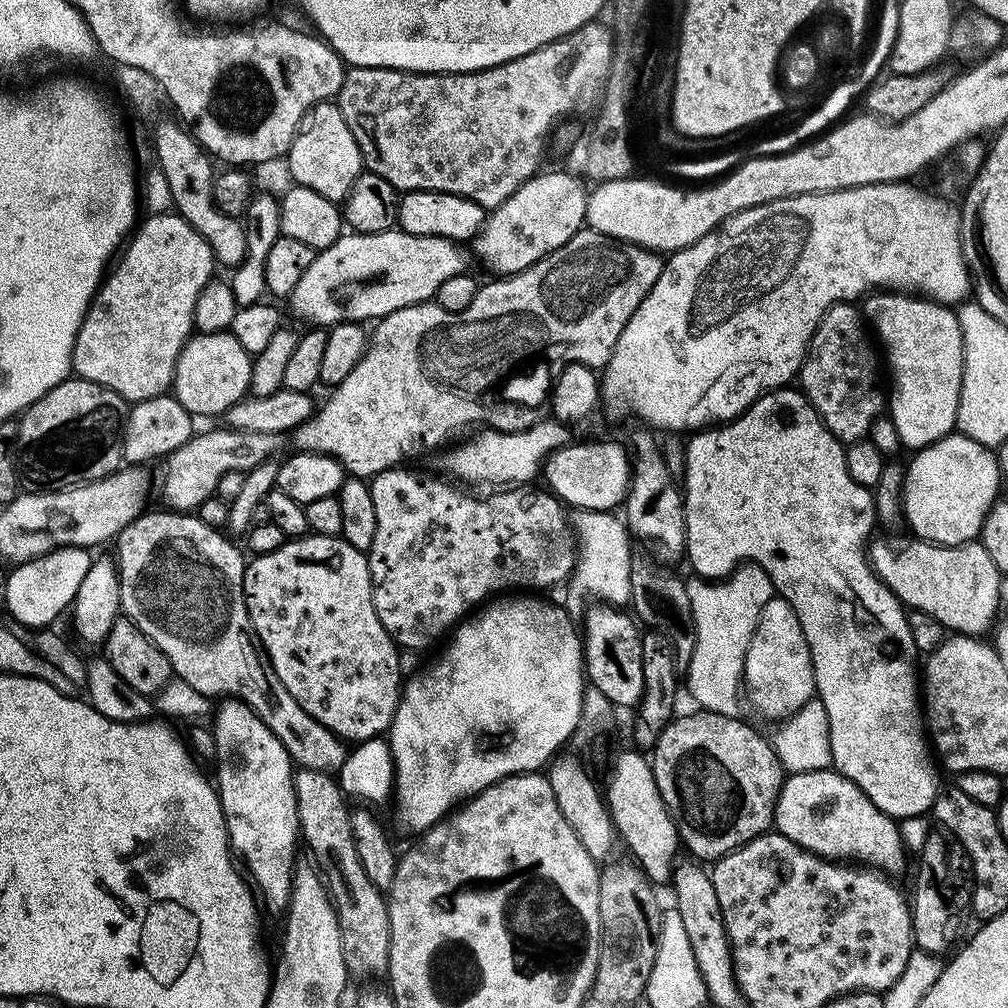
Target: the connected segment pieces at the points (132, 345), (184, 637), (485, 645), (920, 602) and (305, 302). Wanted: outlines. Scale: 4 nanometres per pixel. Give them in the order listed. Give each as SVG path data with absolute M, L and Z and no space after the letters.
M152 214L147 218L149 220L141 219L131 233L120 265L116 269L113 267L101 283L80 333L76 335L76 349L72 352L77 377L106 386L128 402L163 396L171 389L178 354L194 332L192 315L198 294L202 294L214 276L212 247L194 226L187 224L179 214Z
M145 510L136 520L130 522L125 529L121 530L120 535L114 540L116 546L116 556L114 555L114 563L116 572L120 576L120 610L127 619L134 622L134 626L138 626L138 630L142 630L142 634L146 634L146 638L150 638L150 642L154 642L154 646L158 646L158 650L162 650L162 654L166 654L166 658L170 662L173 673L179 679L185 680L198 693L209 698L231 698L245 704L250 710L254 710L254 714L258 714L258 718L262 718L262 722L266 722L266 726L270 726L272 733L279 738L282 746L288 751L289 756L300 768L309 768L310 770L318 770L319 772L327 772L329 774L339 773L340 767L344 765L344 759L348 757L350 751L349 745L341 740L339 736L335 736L326 726L322 726L322 722L318 722L310 714L306 714L306 710L302 710L302 706L298 706L298 702L294 698L294 694L290 694L290 690L286 690L286 686L282 686L282 682L278 678L278 674L274 674L272 664L266 659L265 653L262 651L262 645L257 637L252 619L248 613L246 606L246 598L244 597L244 570L246 567L246 556L243 551L239 552L230 541L224 537L223 531L206 526L206 522L200 520L199 515L185 514L183 511L163 510L164 512L151 512Z
M508 594L503 598L485 603L479 610L455 625L451 633L452 641L444 648L444 653L423 670L417 671L403 685L400 704L396 707L396 716L390 729L390 747L394 757L394 800L400 803L400 820L416 834L423 834L433 824L444 819L461 802L478 795L490 785L507 776L518 776L521 772L534 772L543 769L561 751L560 748L571 736L577 735L580 726L580 715L584 709L586 691L586 672L582 636L572 625L572 620L556 604L547 604L544 600L535 600L532 594Z
M919 538L911 539L873 539L869 543L868 562L876 571L876 577L900 599L901 604L930 614L930 618L937 620L946 630L983 637L984 631L993 627L996 611L1002 608L1002 573L994 566L990 554L986 554L983 544L933 544Z
M403 230L387 232L352 232L341 234L329 248L317 251L314 262L298 278L298 286L294 286L290 297L292 312L300 318L313 320L316 326L335 326L349 322L379 322L385 316L394 314L411 304L422 304L435 297L438 286L446 282L446 278L454 278L465 271L464 252L459 243L441 236L415 236Z

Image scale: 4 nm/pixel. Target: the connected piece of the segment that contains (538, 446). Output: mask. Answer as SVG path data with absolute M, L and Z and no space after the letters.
M550 416L546 418L546 420L544 418L537 419L536 423L532 424L531 427L516 432L499 432L496 429L483 429L481 431L483 432L482 434L462 445L458 452L453 454L452 458L456 462L451 464L451 470L466 480L476 482L485 479L496 484L494 486L512 486L515 484L522 486L533 483L535 481L533 479L539 477L542 465L548 456L558 448L564 447L570 440L570 436L564 430L565 425L561 421Z

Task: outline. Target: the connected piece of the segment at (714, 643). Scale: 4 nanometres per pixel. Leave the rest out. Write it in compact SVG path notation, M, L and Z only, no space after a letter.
M754 563L741 564L731 576L715 582L703 578L687 581L690 606L693 607L693 621L696 624L696 649L686 673L688 688L701 709L727 716L737 715L740 700L742 704L742 681L744 679L744 659L750 638L756 629L758 614L766 602L770 602L774 589L766 570Z

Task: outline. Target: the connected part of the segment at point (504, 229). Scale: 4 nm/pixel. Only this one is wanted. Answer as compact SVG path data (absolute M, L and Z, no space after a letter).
M544 170L531 176L521 188L514 190L514 194L510 194L510 198L506 198L506 202L502 202L502 206L491 209L487 213L484 227L470 242L470 248L484 258L486 267L496 271L493 273L505 277L515 276L517 272L525 272L526 269L532 267L533 264L538 264L542 258L546 258L554 250L566 246L566 242L570 242L570 238L574 238L574 234L585 227L590 192L588 188L584 189L585 181L579 175L568 172Z

